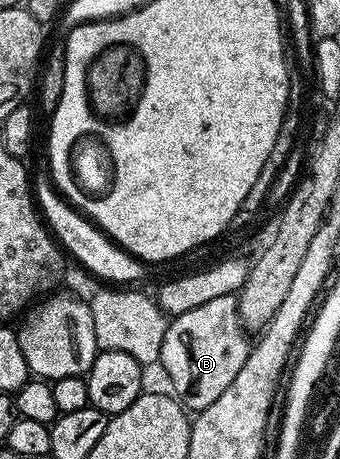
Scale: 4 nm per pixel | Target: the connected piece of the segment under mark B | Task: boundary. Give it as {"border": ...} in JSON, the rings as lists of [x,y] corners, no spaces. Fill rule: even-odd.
{"border":[[[236,295],[211,298],[211,302],[203,302],[203,306],[195,306],[195,310],[187,310],[168,321],[159,364],[165,367],[173,383],[172,391],[190,409],[211,406],[249,357],[251,340],[237,318],[236,304]]]}

